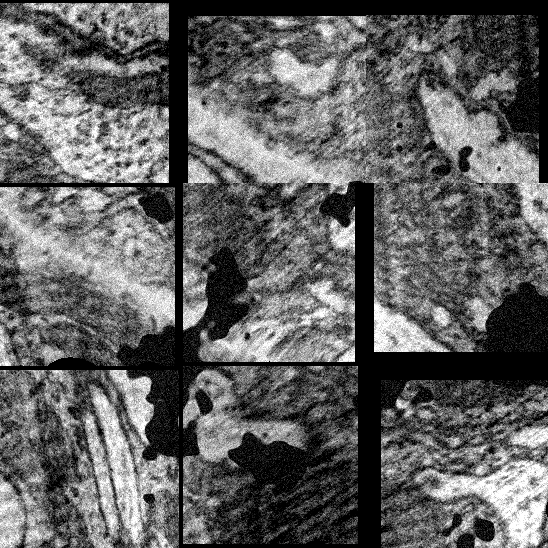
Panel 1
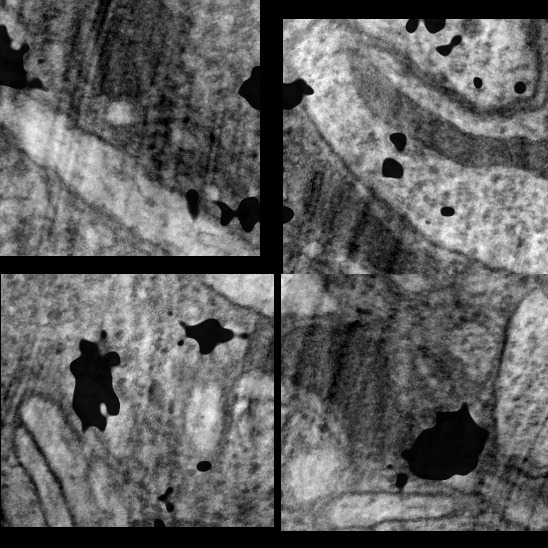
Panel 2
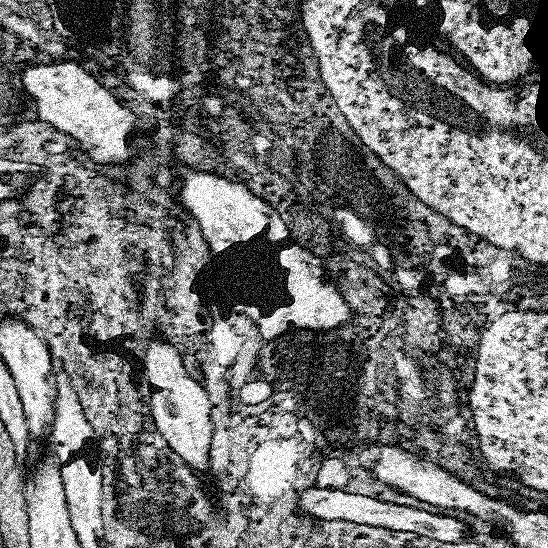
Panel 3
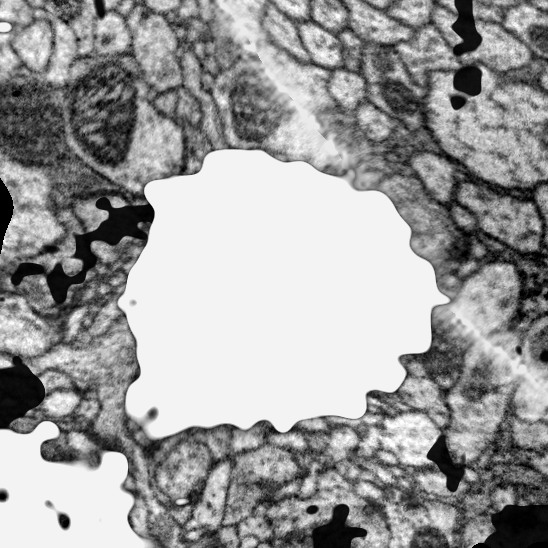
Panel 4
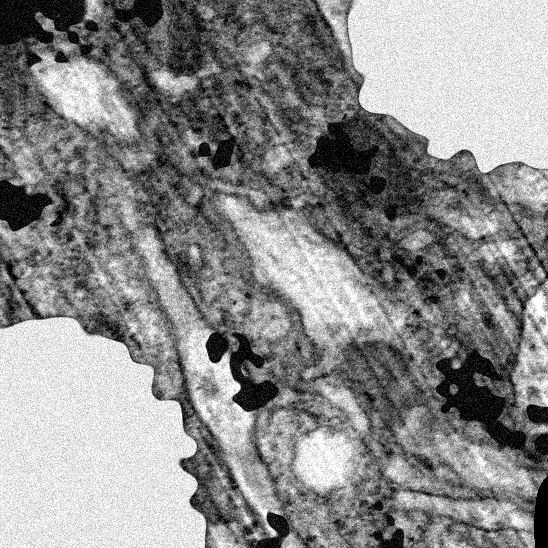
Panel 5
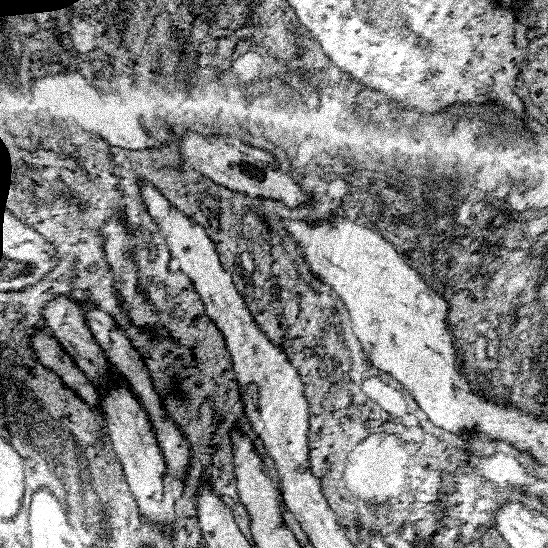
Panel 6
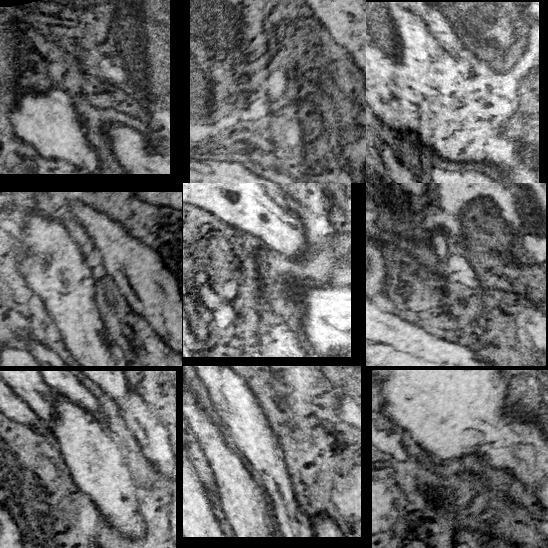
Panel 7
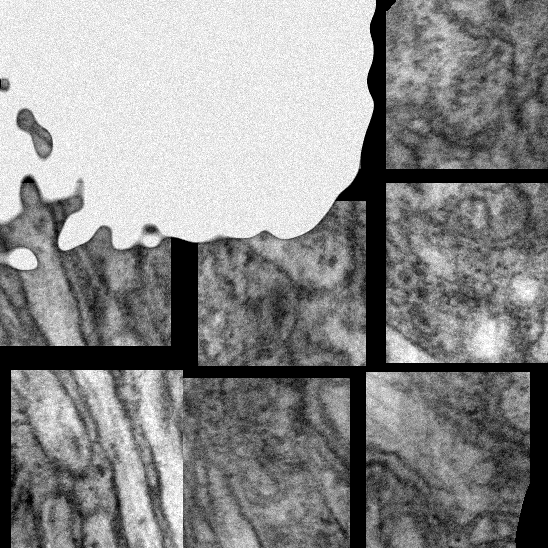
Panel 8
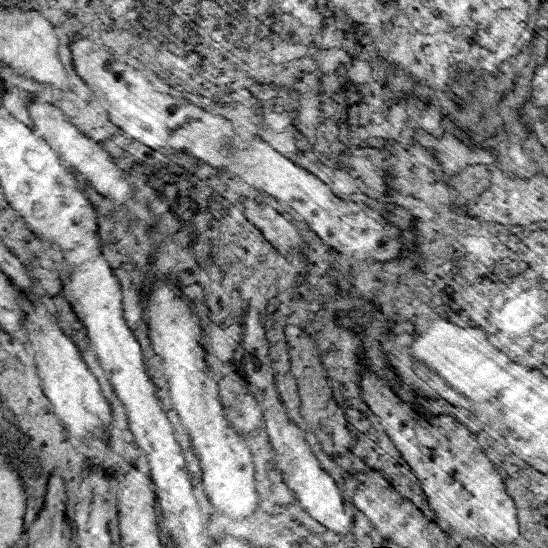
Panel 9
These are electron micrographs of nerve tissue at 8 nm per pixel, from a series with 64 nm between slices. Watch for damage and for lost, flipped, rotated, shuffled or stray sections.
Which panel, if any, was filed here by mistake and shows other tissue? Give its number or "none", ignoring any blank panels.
4

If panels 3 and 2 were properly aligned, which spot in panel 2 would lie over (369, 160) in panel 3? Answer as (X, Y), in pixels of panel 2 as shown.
(362, 196)

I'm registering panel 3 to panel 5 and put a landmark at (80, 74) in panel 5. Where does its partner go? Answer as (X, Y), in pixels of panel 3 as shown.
(61, 74)

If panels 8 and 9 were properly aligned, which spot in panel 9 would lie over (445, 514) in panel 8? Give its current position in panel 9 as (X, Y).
(524, 462)

